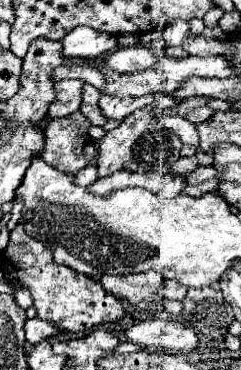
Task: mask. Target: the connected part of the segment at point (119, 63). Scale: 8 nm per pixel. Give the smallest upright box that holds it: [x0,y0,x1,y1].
[106,45,158,73]

